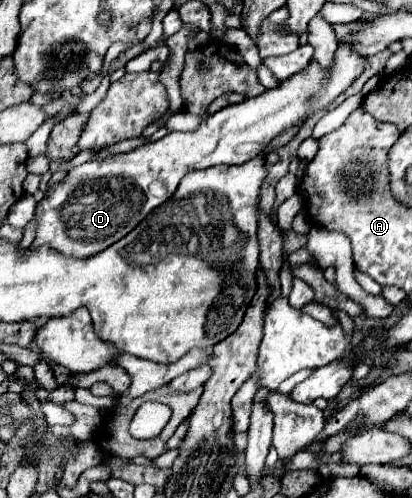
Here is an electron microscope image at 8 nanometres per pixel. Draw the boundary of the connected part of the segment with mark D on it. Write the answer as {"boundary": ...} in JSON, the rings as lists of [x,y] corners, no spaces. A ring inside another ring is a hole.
{"boundary":[[[339,43],[337,59],[329,71],[323,71],[311,61],[301,75],[293,75],[293,79],[279,83],[279,89],[267,89],[259,97],[229,105],[215,115],[209,115],[195,131],[173,131],[163,139],[145,143],[133,151],[115,153],[103,161],[89,161],[69,169],[65,179],[55,183],[37,205],[33,249],[49,245],[63,255],[77,259],[101,253],[133,231],[155,207],[165,203],[189,171],[213,165],[241,165],[259,155],[269,145],[269,139],[277,137],[287,127],[297,125],[301,117],[325,109],[361,75],[363,63],[365,59],[361,55],[351,51],[345,43]]]}

